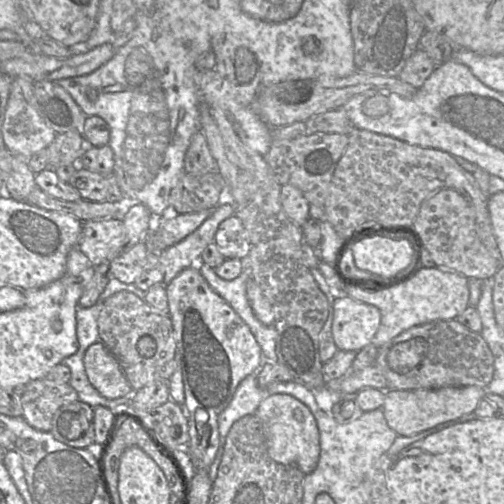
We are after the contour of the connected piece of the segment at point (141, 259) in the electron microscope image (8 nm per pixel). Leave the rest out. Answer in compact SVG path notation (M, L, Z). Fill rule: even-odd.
M144 241L120 253L110 261L110 274L123 283L134 283L146 263L148 249Z

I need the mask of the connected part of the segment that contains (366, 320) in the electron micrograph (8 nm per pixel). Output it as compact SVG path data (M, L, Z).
M338 294L334 303L332 333L339 350L359 351L373 342L381 324L381 311L374 305L359 302L347 294Z

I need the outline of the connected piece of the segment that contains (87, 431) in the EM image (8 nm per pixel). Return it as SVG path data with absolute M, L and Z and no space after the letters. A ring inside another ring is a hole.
M77 400L61 406L54 414L51 433L60 442L75 448L94 443L94 408Z

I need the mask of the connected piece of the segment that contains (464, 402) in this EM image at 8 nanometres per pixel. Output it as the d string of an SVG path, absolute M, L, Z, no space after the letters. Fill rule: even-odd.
M478 386L439 389L386 390L382 407L388 426L400 436L413 436L439 424L473 413L484 399L486 388Z

